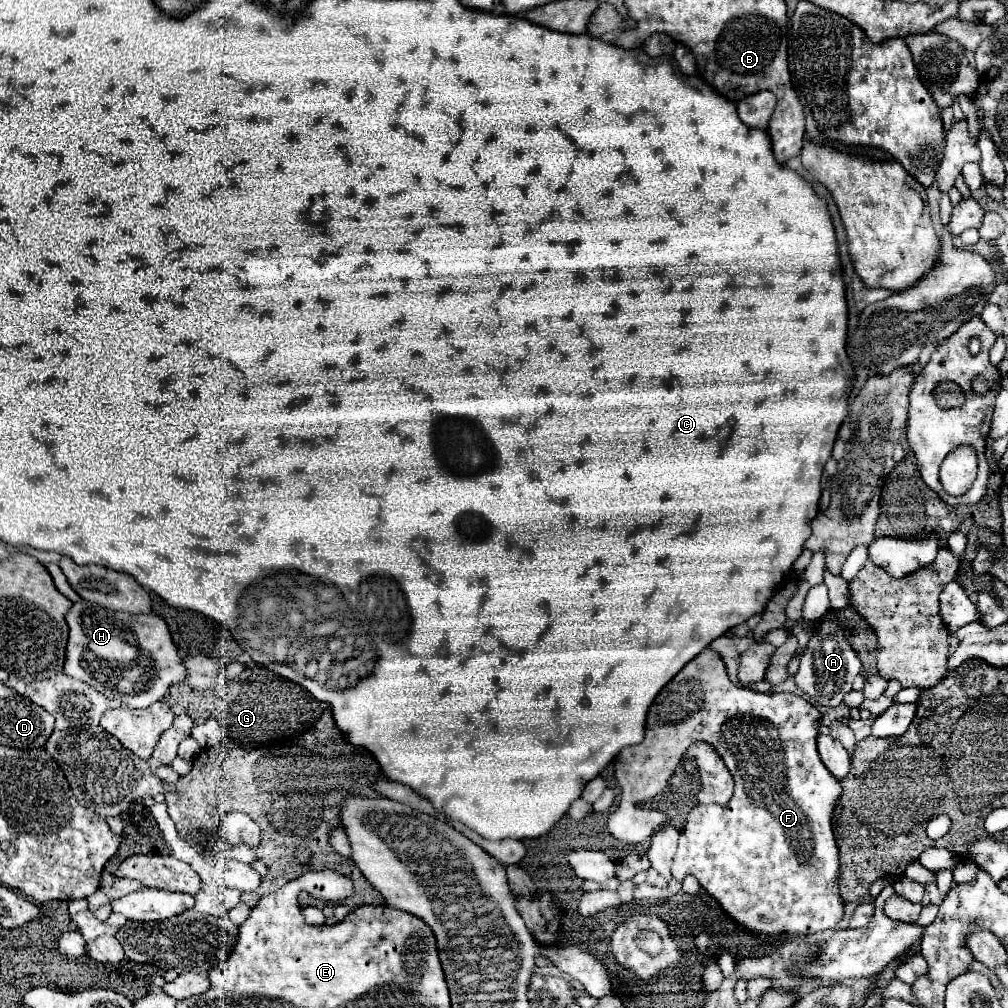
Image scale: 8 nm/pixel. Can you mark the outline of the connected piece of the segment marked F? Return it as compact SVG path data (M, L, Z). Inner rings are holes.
M705 648L657 694L657 698L655 698L653 706L649 708L649 714L647 714L647 738L637 746L623 748L615 758L615 778L617 778L617 782L623 790L623 800L629 800L633 804L643 804L643 802L651 800L666 790L673 770L677 768L677 764L681 762L681 758L685 756L685 752L691 744L695 744L697 740L705 740L719 750L729 772L733 774L735 794L725 806L703 804L703 806L697 806L693 812L689 812L687 824L685 824L685 828L681 830L681 836L679 836L679 848L677 848L677 854L673 858L671 874L679 882L687 874L693 874L699 880L699 884L723 906L723 910L737 924L741 924L743 928L757 932L757 934L765 934L765 936L777 936L781 932L797 934L797 936L813 934L813 932L821 932L825 928L835 928L841 922L841 918L845 916L845 902L839 894L839 846L837 846L835 836L833 836L833 812L835 812L835 806L837 806L843 790L841 790L841 782L825 768L825 764L821 762L821 758L817 754L819 728L821 728L821 712L817 710L817 706L813 706L811 702L807 702L805 698L801 698L797 694L775 694L775 692L773 694L761 694L761 692L755 692L755 690L749 690L749 688L737 688L727 676L727 668L725 668L723 658L713 648Z

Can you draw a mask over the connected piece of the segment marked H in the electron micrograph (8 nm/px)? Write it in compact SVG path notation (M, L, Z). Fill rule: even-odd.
M79 600L65 616L69 626L65 672L111 700L129 708L147 708L161 700L167 688L185 678L181 656L169 636L167 624L155 614L129 616Z

